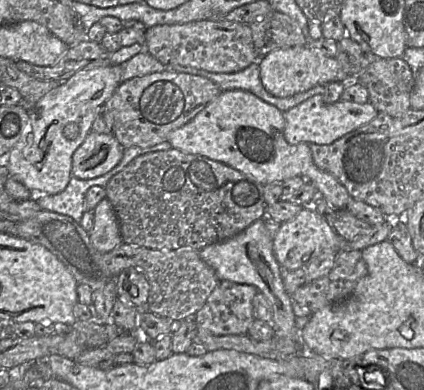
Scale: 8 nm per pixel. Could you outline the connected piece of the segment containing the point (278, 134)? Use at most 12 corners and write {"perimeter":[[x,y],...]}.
{"perimeter":[[222,91],[171,132],[172,148],[263,185],[298,176],[335,209],[350,195],[289,144],[285,117],[251,92]]}

